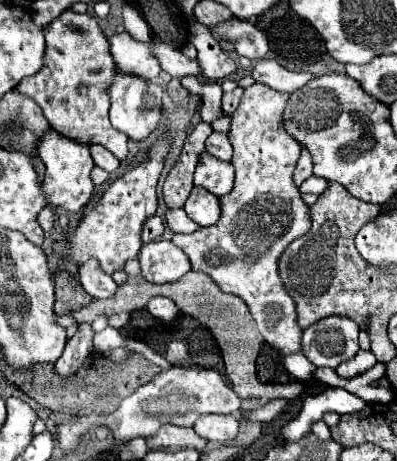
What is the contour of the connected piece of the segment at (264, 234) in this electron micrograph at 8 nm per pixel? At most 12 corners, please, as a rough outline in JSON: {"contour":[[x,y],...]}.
{"contour":[[252,84],[232,116],[222,218],[172,242],[246,300],[282,356],[300,352],[278,276],[310,230],[282,128],[290,94]]}

